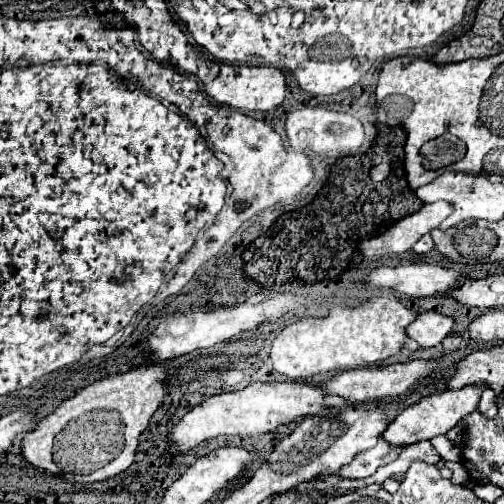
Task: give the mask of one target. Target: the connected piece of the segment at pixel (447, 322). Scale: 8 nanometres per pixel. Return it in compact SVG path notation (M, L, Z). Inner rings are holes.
M426 311L420 313L416 321L406 327L406 335L426 349L426 347L440 345L442 339L452 331L452 327L454 327L454 319L438 311Z

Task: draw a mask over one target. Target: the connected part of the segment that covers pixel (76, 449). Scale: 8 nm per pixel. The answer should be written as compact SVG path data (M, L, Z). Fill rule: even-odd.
M146 361L126 373L104 377L80 389L74 397L62 401L54 413L46 415L34 431L26 433L22 439L22 457L52 475L88 475L94 467L102 467L85 476L86 479L96 482L116 477L134 463L138 437L164 401L166 379L166 363Z

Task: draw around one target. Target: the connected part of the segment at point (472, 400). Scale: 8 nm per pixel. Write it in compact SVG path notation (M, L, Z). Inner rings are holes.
M472 385L472 387L464 387L464 389L456 389L456 391L442 391L438 395L430 395L424 397L422 401L418 401L416 405L410 405L408 409L404 409L382 433L382 439L386 439L390 445L414 445L418 441L424 439L432 439L436 435L444 435L448 433L462 417L470 415L472 411L476 411L480 395L482 395L484 387Z

